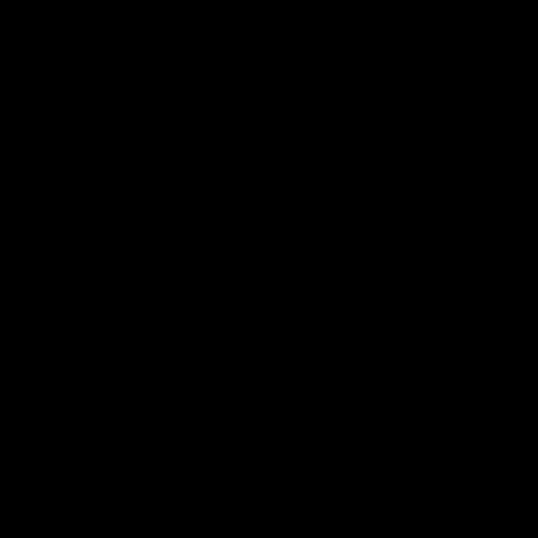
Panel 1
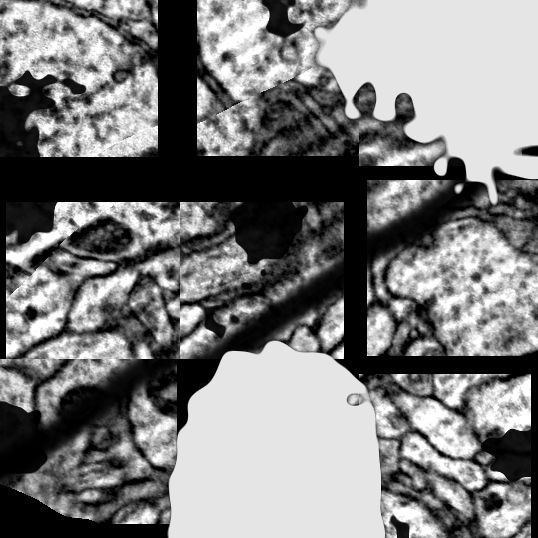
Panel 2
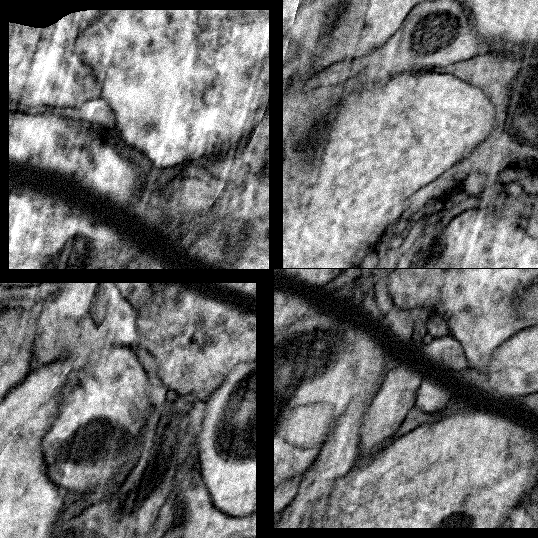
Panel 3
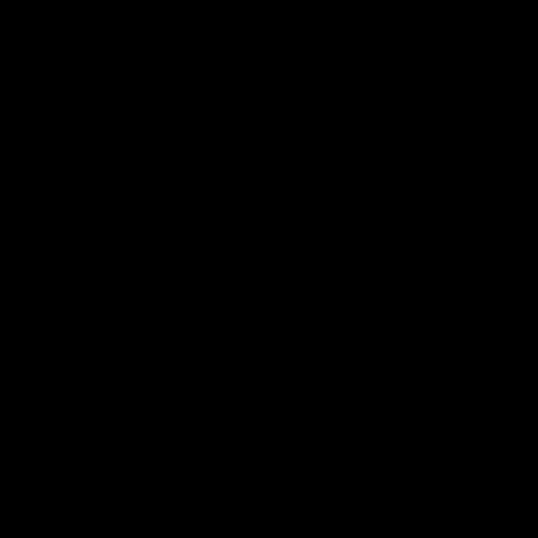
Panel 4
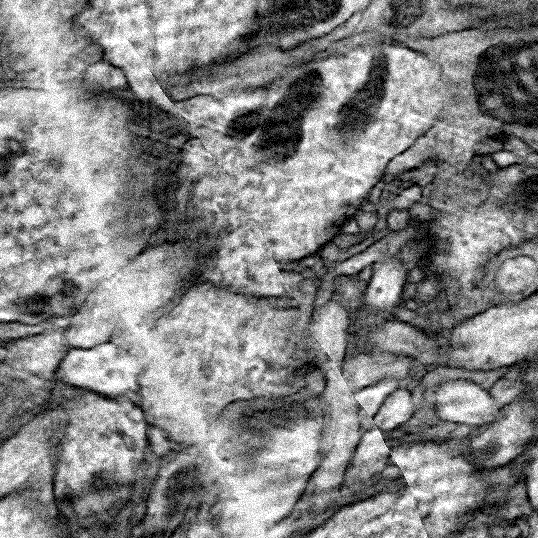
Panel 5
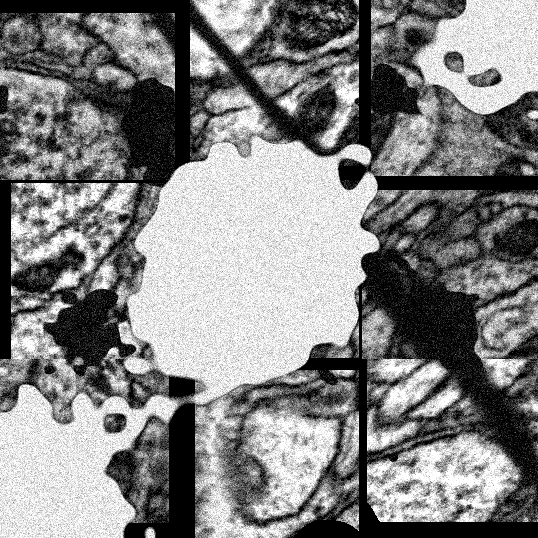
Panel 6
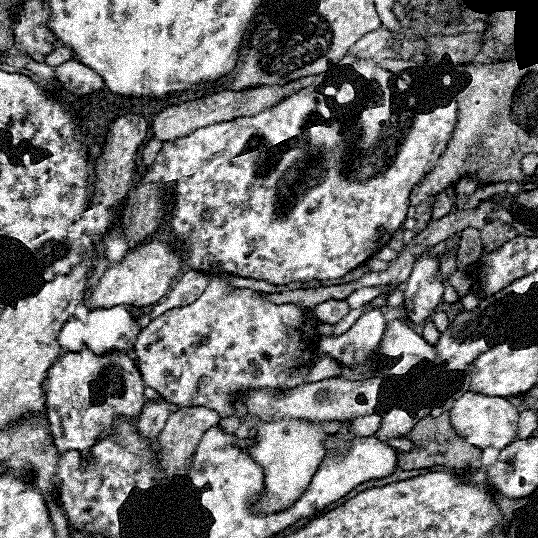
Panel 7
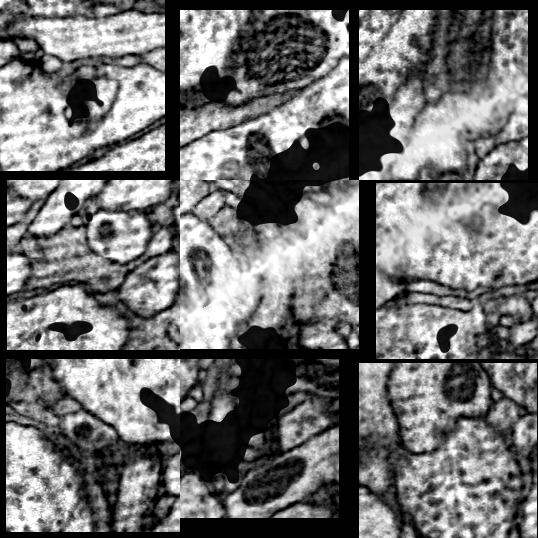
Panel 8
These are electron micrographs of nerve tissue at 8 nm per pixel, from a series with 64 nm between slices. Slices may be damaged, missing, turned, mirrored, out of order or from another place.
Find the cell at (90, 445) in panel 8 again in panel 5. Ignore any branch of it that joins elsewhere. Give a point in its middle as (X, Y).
(106, 75)

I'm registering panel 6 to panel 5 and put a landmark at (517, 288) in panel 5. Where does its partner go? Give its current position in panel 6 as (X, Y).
(503, 341)

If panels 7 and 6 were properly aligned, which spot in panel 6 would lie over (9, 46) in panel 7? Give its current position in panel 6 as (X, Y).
(40, 48)

